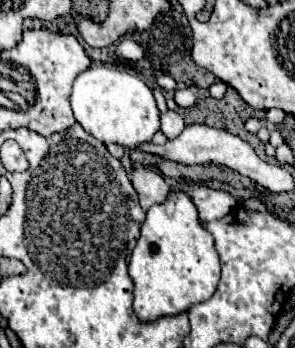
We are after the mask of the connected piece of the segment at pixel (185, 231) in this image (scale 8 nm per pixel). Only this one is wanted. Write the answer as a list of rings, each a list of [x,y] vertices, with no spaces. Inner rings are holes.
[[[172,190],[162,204],[154,204],[146,212],[146,220],[142,222],[140,238],[132,250],[128,268],[134,282],[134,312],[144,322],[158,320],[160,316],[176,316],[180,312],[186,312],[192,304],[204,302],[214,294],[220,282],[220,258],[214,248],[214,238],[206,230],[204,222],[198,216],[194,200],[190,200],[186,192]]]

